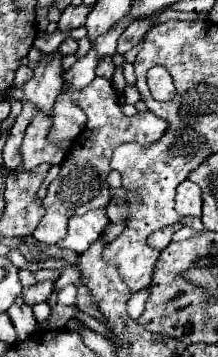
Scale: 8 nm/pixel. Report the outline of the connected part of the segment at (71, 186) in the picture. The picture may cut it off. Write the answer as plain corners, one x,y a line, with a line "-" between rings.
96,77
82,93
78,93
76,103
82,107
82,111
88,117
84,135
78,139
78,143
74,147
68,149
68,153
60,165
60,175
50,183
48,195
42,201
46,215
42,217
40,225
32,233
32,237
36,241
46,243
46,245
56,245
60,239
64,239
68,219
90,209
90,205
96,199
100,199
100,209
106,209
106,205
112,199
106,177
112,171
110,169
110,157
118,145
128,143
128,141
138,141
142,145
150,145
158,137
162,137
164,129
166,129
166,121
162,121
160,117
156,117
150,111
138,113
136,117
126,117
120,111
118,97
116,97
112,83
104,77

